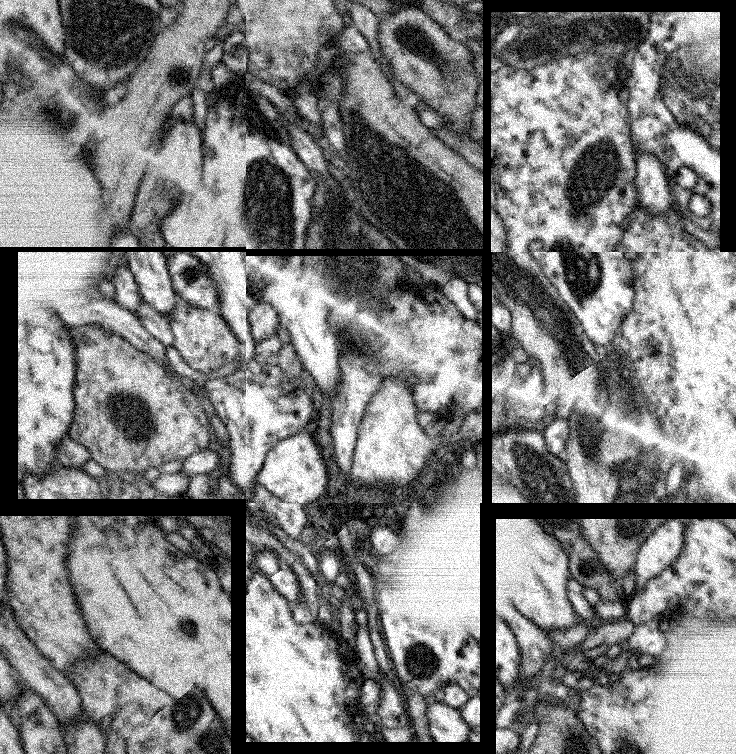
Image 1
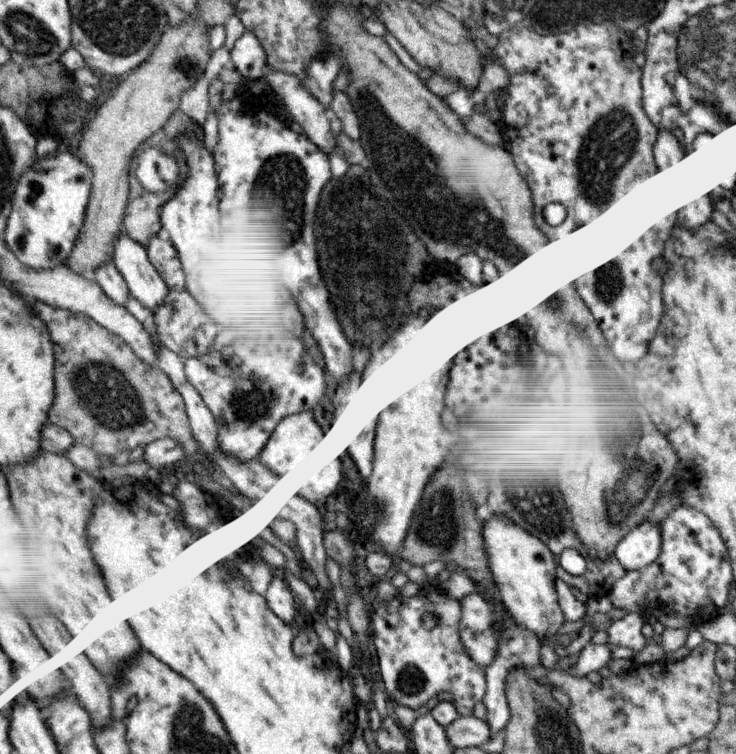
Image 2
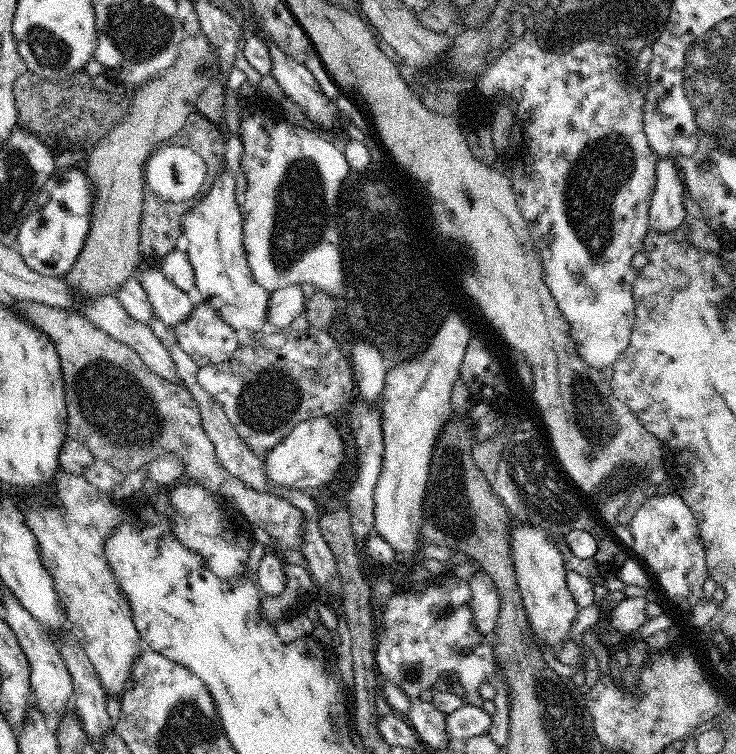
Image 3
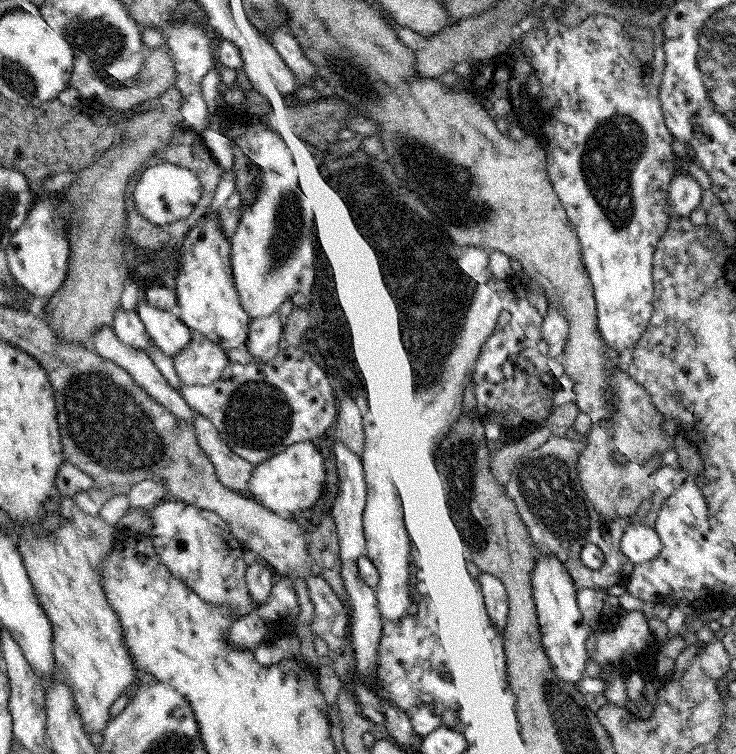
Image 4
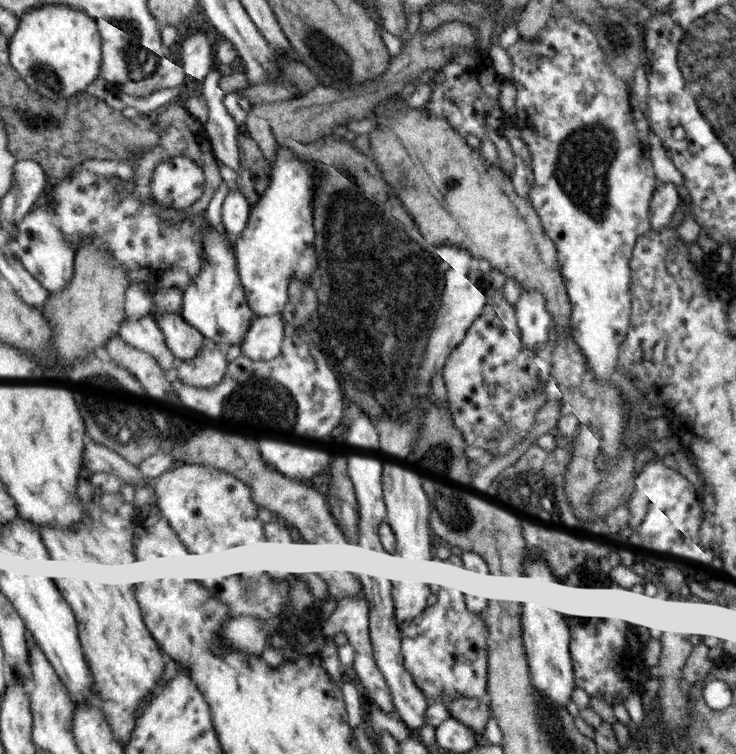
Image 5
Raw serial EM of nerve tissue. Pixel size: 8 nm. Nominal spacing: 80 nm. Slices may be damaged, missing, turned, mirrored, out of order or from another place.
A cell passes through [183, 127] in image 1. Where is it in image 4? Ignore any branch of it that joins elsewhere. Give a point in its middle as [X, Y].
[211, 305]

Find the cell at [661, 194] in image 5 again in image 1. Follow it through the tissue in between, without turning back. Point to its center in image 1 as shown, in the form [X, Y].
[652, 182]

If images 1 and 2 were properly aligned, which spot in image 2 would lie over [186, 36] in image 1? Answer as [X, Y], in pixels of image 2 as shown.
[197, 29]

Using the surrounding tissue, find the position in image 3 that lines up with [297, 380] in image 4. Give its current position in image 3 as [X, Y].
[313, 356]

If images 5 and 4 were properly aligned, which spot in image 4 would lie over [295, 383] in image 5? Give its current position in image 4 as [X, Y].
[289, 384]

